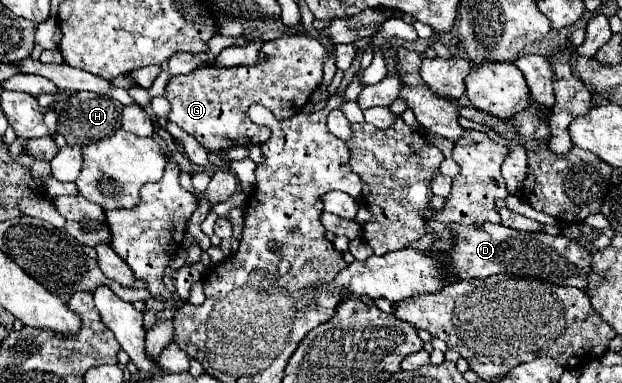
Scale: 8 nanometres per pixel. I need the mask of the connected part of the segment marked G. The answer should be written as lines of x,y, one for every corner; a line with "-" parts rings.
306,33
286,35
264,43
260,61
252,67
228,67
218,69
212,65
200,65
188,75
176,75
168,81
164,97
172,109
168,119
180,125
196,141
206,141
206,147
220,151
224,147
262,145
270,137
270,129
256,125
248,117
252,103
270,105
276,119
288,119
304,109
310,95
322,83
322,67
328,61
330,51
318,37

